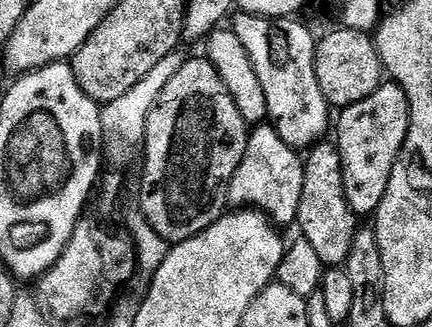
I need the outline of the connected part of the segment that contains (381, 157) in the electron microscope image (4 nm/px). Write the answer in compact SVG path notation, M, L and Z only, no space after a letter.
M383 83L368 99L364 99L355 105L349 105L347 109L341 110L339 119L336 121L336 133L338 129L338 141L336 148L342 160L344 171L344 191L348 195L348 203L352 211L359 218L369 218L377 214L380 203L388 191L390 176L394 165L406 148L406 136L410 130L410 104L406 98L406 92L396 83Z

